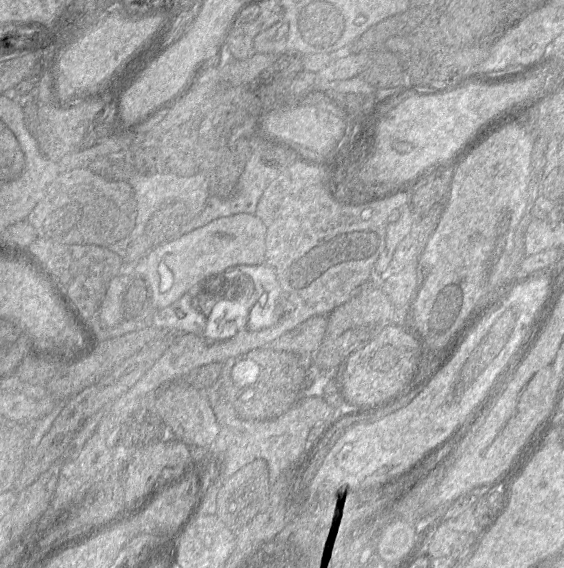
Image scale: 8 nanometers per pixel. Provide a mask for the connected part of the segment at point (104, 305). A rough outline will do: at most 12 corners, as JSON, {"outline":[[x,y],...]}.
{"outline":[[120,273],[109,282],[98,310],[103,327],[123,319],[121,294],[129,274]]}

